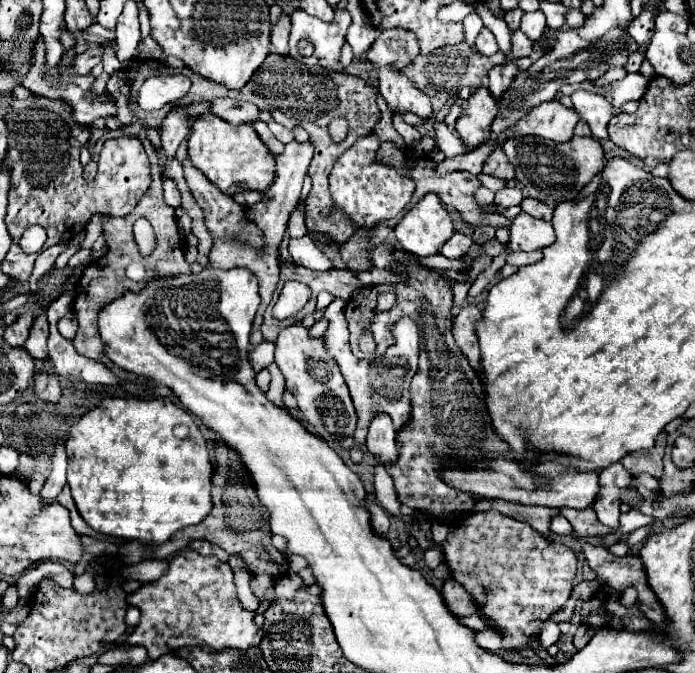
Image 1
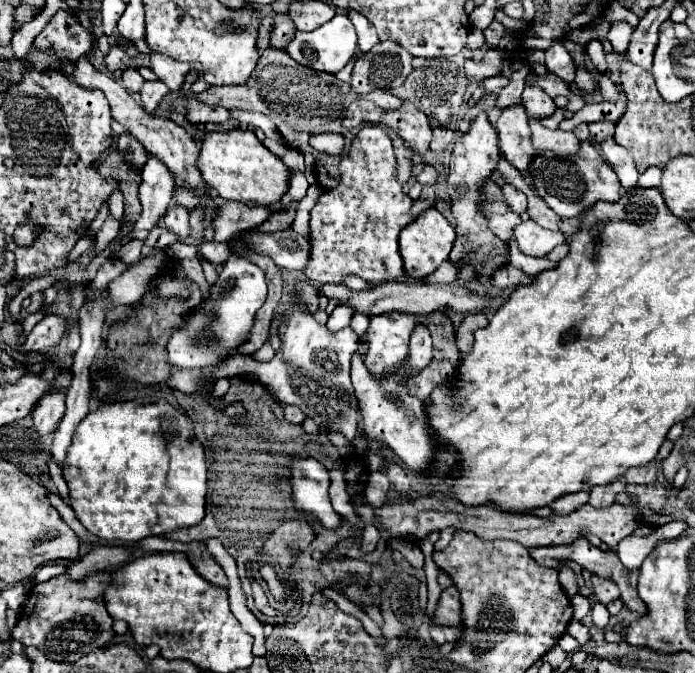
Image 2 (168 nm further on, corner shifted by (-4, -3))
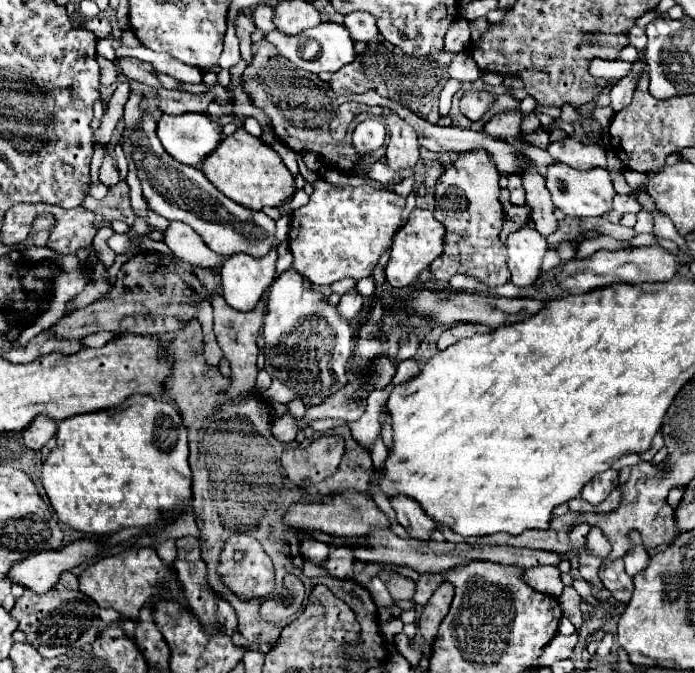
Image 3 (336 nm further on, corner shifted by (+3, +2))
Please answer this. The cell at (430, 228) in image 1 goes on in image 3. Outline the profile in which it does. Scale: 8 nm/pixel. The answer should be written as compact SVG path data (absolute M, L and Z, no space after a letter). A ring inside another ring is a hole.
M415 208L405 226L399 228L397 236L393 238L393 244L391 244L391 258L387 262L387 268L385 268L385 276L389 280L391 286L395 288L403 288L403 286L411 286L419 274L429 268L429 264L441 254L441 248L443 248L443 236L445 236L445 230L443 230L443 224L435 220L433 212L427 210L427 208Z

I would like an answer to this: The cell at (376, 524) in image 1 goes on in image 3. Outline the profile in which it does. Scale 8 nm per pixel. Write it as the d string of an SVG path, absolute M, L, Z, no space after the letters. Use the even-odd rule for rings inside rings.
M341 546L339 550L333 550L327 558L327 562L323 564L331 576L337 576L337 578L353 578L353 554L355 554L355 546Z

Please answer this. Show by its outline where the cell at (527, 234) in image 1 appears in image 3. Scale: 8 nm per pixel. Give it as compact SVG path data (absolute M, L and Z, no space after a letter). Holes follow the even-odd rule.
M529 226L519 228L507 238L507 256L511 282L517 286L529 286L537 280L541 270L541 260L549 250L547 240Z

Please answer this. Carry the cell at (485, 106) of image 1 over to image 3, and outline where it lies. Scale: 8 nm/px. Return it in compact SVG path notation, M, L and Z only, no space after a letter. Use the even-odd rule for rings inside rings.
M485 150L461 152L455 162L451 162L441 178L437 180L435 192L435 218L445 226L445 246L443 254L429 266L437 280L447 282L455 274L469 274L483 280L489 288L501 286L509 280L507 268L507 248L499 240L499 230L503 224L503 206L499 202L499 172Z

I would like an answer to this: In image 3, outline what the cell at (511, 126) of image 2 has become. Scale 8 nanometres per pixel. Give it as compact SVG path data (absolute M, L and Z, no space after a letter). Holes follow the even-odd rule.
M519 158L521 170L519 178L523 180L527 206L531 208L531 218L535 222L535 230L541 232L541 236L549 236L557 228L555 208L549 196L549 190L545 188L545 178L537 172L537 166L529 158Z

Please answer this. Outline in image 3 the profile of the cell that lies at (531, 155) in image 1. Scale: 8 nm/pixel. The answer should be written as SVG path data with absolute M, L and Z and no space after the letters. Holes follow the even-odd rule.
M555 162L555 164L547 166L545 182L551 192L551 200L553 200L555 208L559 208L567 216L579 216L579 218L601 216L611 210L615 188L613 188L613 180L605 168L593 168L593 170L581 172L571 166L565 166L561 162Z

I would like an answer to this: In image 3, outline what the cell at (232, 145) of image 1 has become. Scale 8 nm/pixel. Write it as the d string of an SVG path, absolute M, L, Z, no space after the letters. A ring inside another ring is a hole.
M237 128L231 136L225 136L219 146L209 156L205 156L199 168L205 172L205 176L209 176L215 188L251 210L261 210L263 206L279 206L295 192L295 180L283 164L281 156L243 128Z

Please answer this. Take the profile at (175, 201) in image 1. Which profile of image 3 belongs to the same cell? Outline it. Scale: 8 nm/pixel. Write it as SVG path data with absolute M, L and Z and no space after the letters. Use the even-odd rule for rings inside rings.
M179 220L169 222L169 226L165 230L165 244L183 262L205 266L205 268L221 266L219 264L221 256L215 254L213 250L209 250L207 244L201 240L201 236L197 236L197 232L193 232L193 228L189 228L187 224L183 224Z

